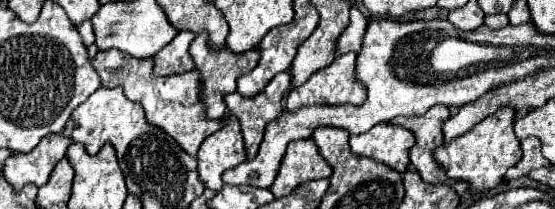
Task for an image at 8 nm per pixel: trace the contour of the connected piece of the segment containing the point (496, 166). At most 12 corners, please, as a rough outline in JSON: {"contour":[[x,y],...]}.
{"contour":[[503,106],[433,156],[483,192],[521,160]]}

